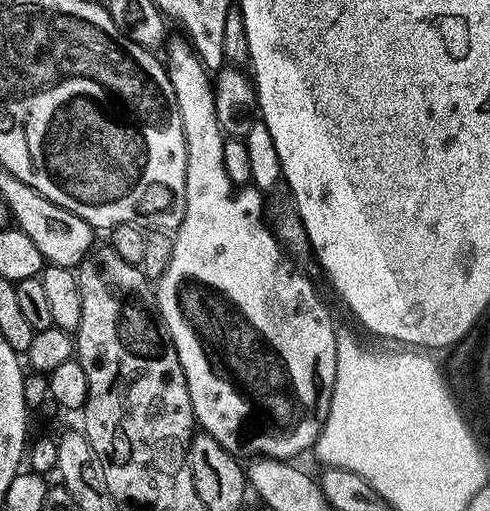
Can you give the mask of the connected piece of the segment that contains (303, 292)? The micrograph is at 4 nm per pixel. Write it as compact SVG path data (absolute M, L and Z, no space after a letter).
M180 37L181 39L170 38L167 46L163 51L163 59L167 64L167 70L169 73L169 80L171 85L175 89L175 101L179 105L179 117L183 121L183 133L185 134L185 143L187 145L187 177L185 178L185 216L183 221L177 226L173 238L173 248L171 249L171 259L167 264L167 267L163 271L162 275L155 280L155 294L157 296L157 308L161 314L161 320L165 322L165 328L169 331L171 341L175 345L175 349L179 353L179 361L183 365L183 373L185 374L185 380L187 381L187 389L191 393L191 405L193 406L193 417L196 426L200 428L202 432L209 434L223 447L236 457L244 457L243 455L249 455L248 457L265 456L267 458L275 458L281 460L293 461L297 458L296 455L301 455L305 450L312 448L317 442L319 433L323 429L325 424L325 418L329 412L329 398L333 392L333 382L335 381L335 369L337 368L337 331L335 326L333 327L333 319L329 316L329 311L325 308L323 300L317 296L317 291L313 288L313 283L296 267L298 265L291 258L290 254L282 247L282 243L274 235L273 231L267 226L266 216L263 214L263 203L261 207L262 192L253 185L246 185L247 187L241 187L237 191L237 187L233 184L233 179L229 176L229 171L225 168L225 142L227 142L226 136L221 130L219 121L217 120L217 114L215 113L215 97L213 96L214 84L211 82L210 72L205 70L205 66L201 63L201 58L197 56L197 52L193 50L193 46L189 44L188 38Z

